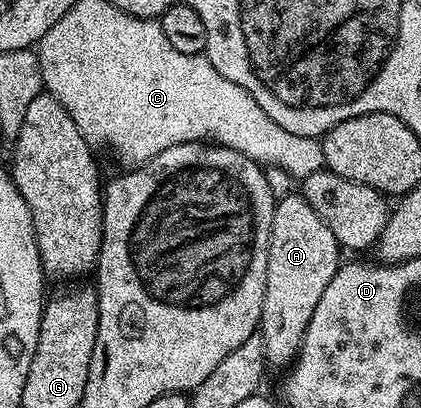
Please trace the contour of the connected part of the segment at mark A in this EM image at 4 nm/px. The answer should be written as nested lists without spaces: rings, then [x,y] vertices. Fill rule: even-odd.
[[[292,192],[276,201],[269,240],[265,304],[258,329],[272,367],[286,367],[298,355],[303,334],[309,328],[309,320],[313,320],[313,308],[317,308],[325,288],[329,288],[329,280],[339,271],[339,254],[341,247],[333,232],[329,232],[325,220],[313,212],[302,193]]]

